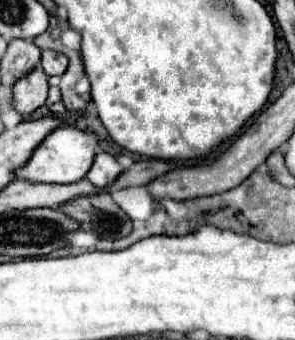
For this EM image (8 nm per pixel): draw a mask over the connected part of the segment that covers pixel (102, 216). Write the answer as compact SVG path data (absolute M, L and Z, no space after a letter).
M107 193L93 197L77 197L65 205L63 213L79 221L83 231L97 233L105 239L127 237L133 229L127 213Z

